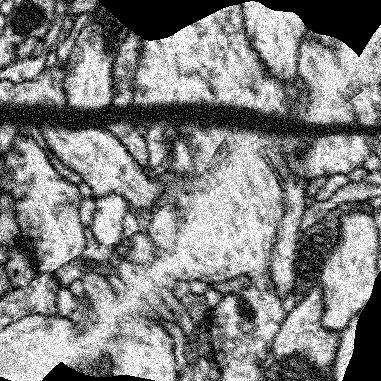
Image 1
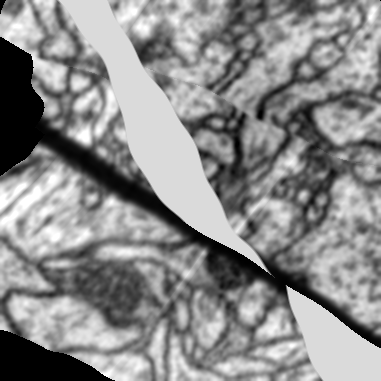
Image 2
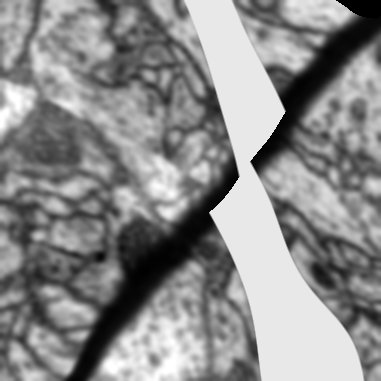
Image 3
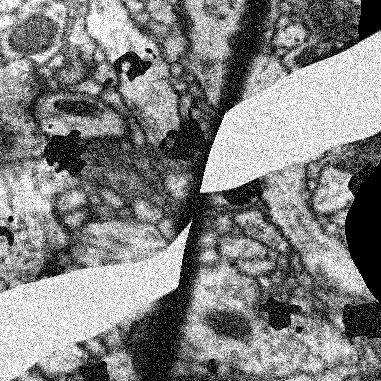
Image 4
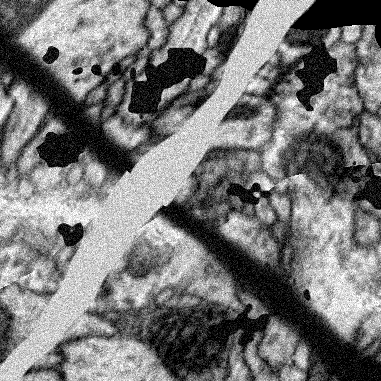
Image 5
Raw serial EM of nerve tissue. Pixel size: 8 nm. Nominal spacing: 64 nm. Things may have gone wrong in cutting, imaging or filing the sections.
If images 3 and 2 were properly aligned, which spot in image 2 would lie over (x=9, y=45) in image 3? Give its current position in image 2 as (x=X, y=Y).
(x=21, y=277)

